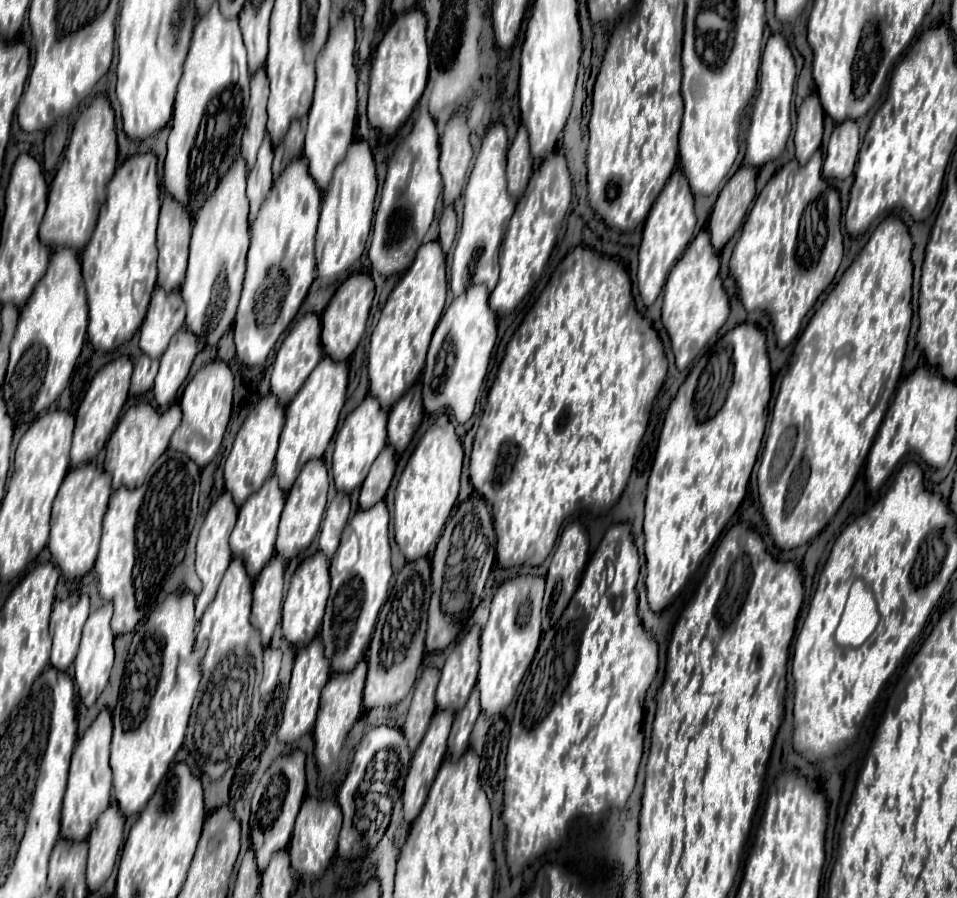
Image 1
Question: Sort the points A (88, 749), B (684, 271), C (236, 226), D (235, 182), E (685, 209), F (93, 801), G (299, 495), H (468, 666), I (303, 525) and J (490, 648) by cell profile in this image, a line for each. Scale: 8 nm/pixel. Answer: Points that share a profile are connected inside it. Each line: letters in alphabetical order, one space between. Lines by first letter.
A F
B
C D
E
G I
H
J

